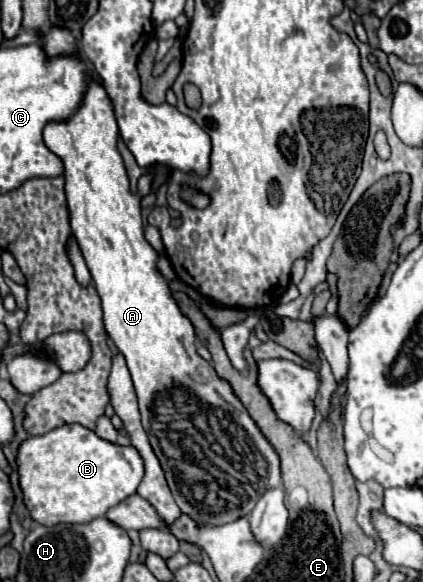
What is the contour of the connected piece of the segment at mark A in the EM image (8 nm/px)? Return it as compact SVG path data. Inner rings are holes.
M88 86L88 94L84 94L84 106L80 106L80 110L76 110L76 114L68 118L68 122L48 122L48 126L44 126L44 144L64 164L65 195L72 234L82 240L82 254L102 300L106 332L128 362L128 370L132 374L134 390L140 404L142 426L162 464L172 496L178 508L188 514L198 526L224 526L224 522L236 522L236 518L250 516L264 490L280 486L280 462L274 448L248 416L242 402L234 396L230 384L218 378L212 364L196 354L194 326L172 300L172 292L166 280L156 270L156 250L144 240L140 198L130 192L126 168L118 154L116 142L118 124L112 112L112 104L102 86ZM156 402L166 402L164 408L168 412L156 412L162 408L156 408ZM182 430L208 430L208 436L198 436L196 440L202 444L198 446L190 444L190 434L184 436Z

